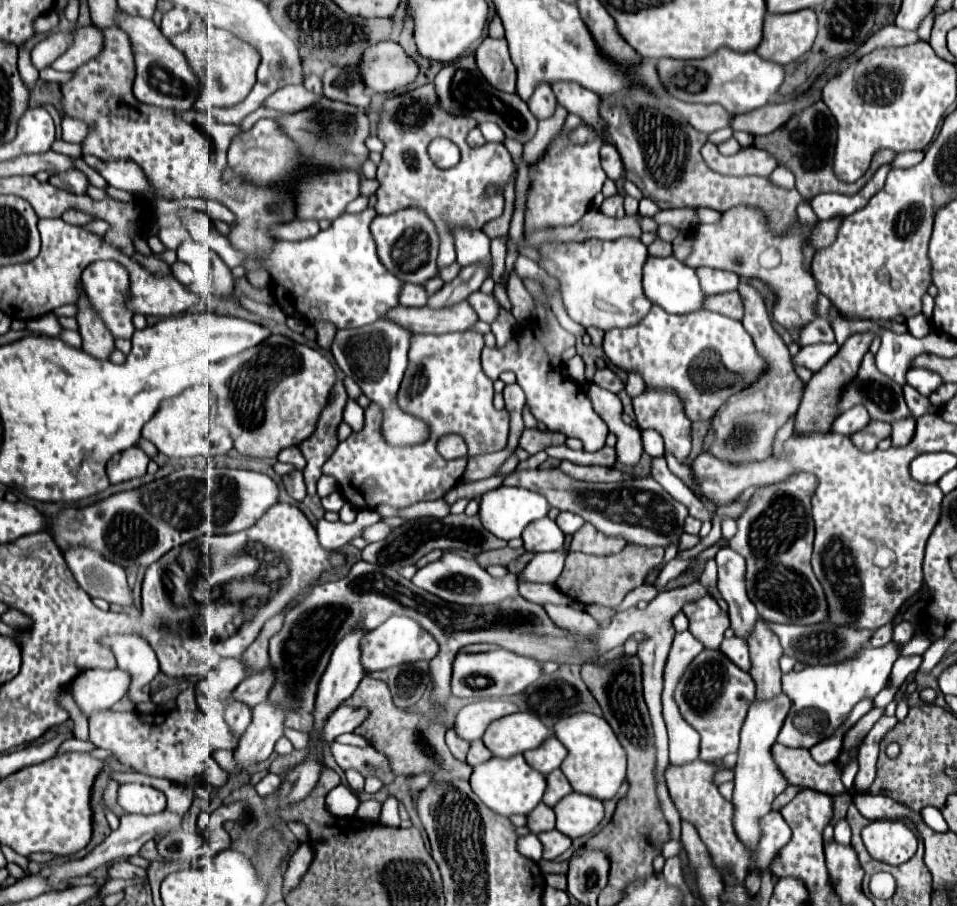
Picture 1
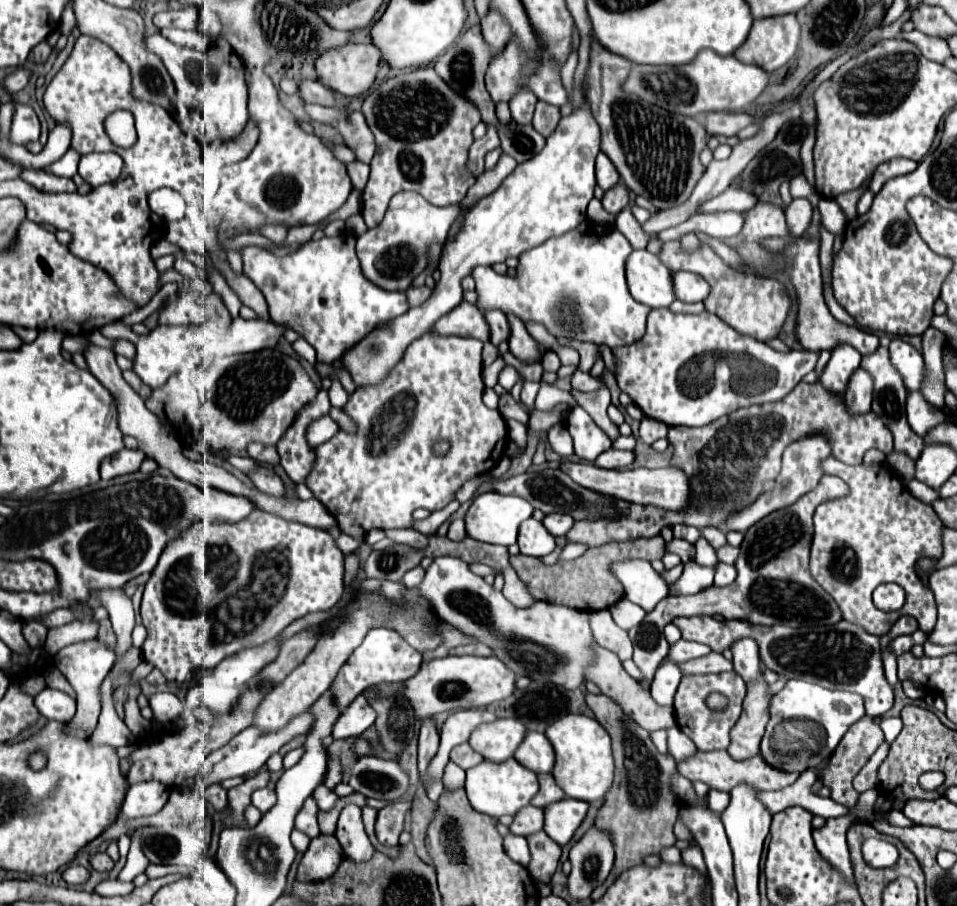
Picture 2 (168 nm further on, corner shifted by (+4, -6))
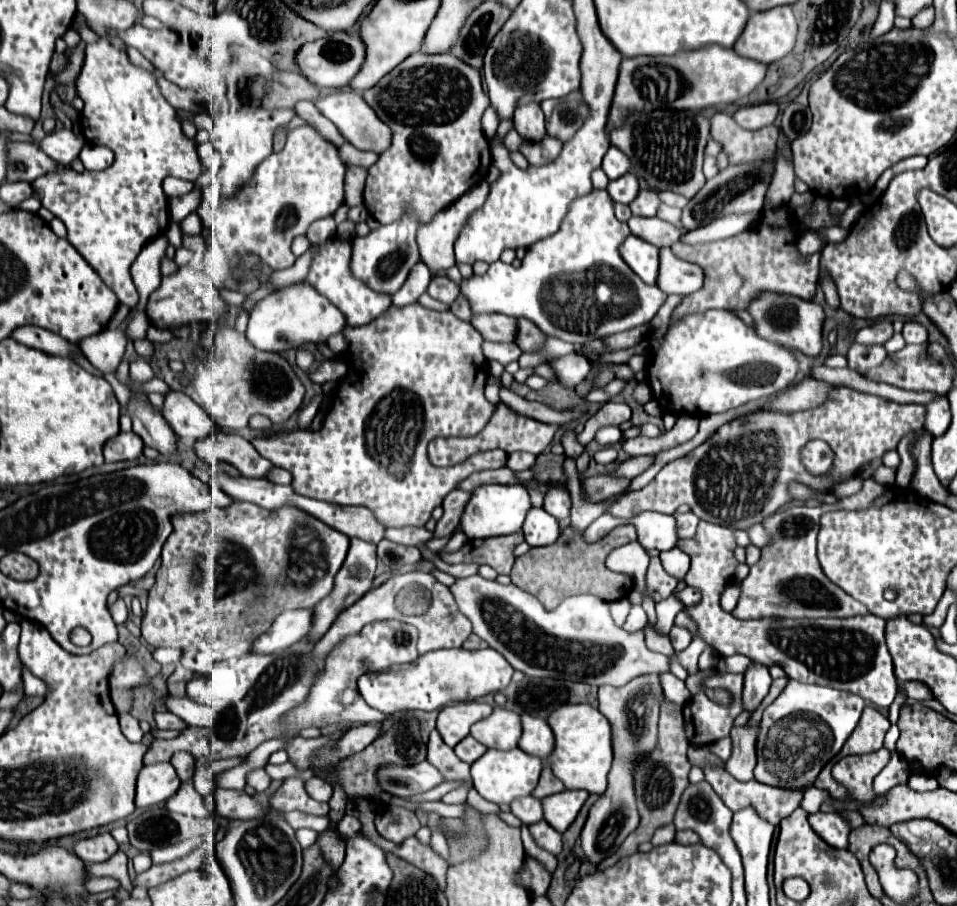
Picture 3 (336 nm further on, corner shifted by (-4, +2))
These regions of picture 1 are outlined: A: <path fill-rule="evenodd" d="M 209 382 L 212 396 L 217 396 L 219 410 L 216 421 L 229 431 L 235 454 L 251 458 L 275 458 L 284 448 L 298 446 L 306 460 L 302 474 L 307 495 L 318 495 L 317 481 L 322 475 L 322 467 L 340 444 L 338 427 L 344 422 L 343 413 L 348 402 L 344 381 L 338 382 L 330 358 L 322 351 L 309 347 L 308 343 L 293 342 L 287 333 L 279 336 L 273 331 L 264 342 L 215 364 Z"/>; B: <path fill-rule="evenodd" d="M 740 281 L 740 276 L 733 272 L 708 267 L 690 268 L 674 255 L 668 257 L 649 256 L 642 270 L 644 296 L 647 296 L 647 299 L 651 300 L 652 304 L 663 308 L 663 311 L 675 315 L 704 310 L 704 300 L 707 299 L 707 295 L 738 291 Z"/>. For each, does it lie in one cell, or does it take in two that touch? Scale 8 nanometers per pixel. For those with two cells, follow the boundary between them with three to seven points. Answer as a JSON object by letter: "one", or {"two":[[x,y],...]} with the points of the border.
{"A":{"two":[[337,380],[330,391],[326,406],[316,421],[316,428],[298,446]]},"B":{"two":[[696,269],[699,286],[708,294]]}}

